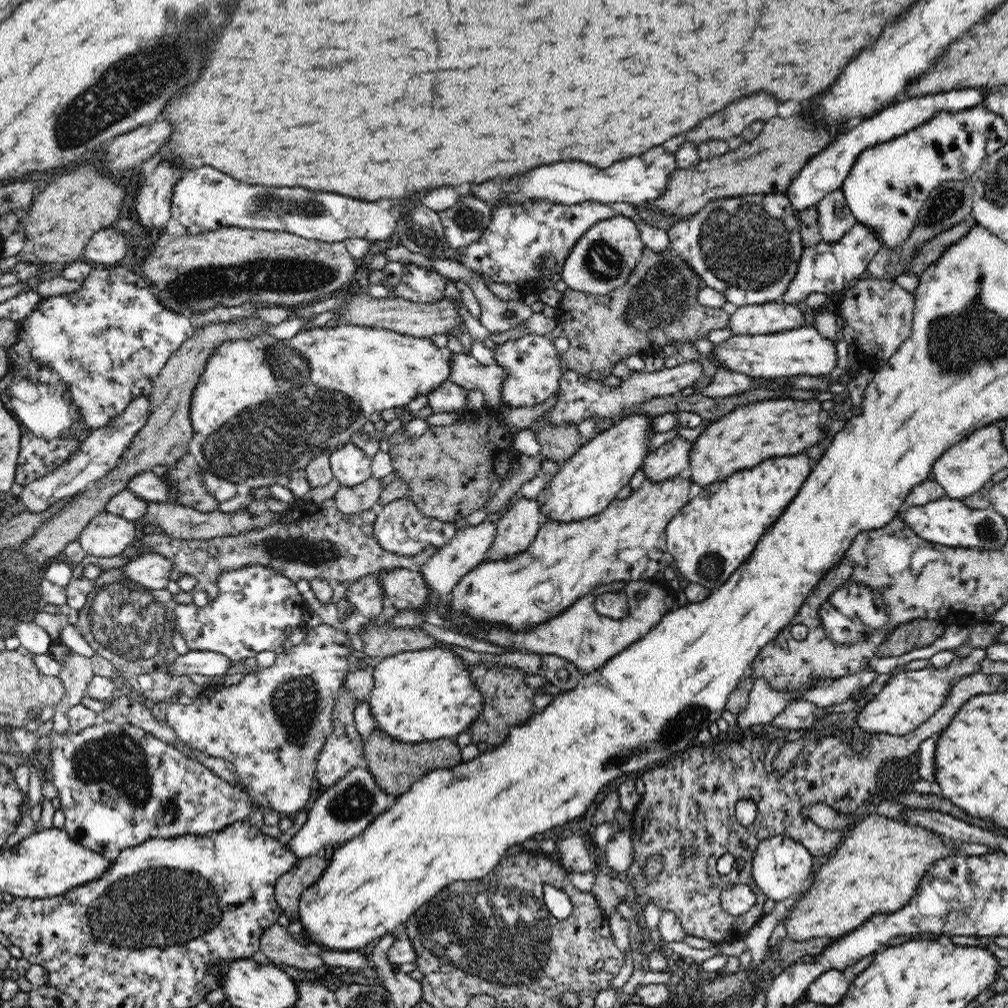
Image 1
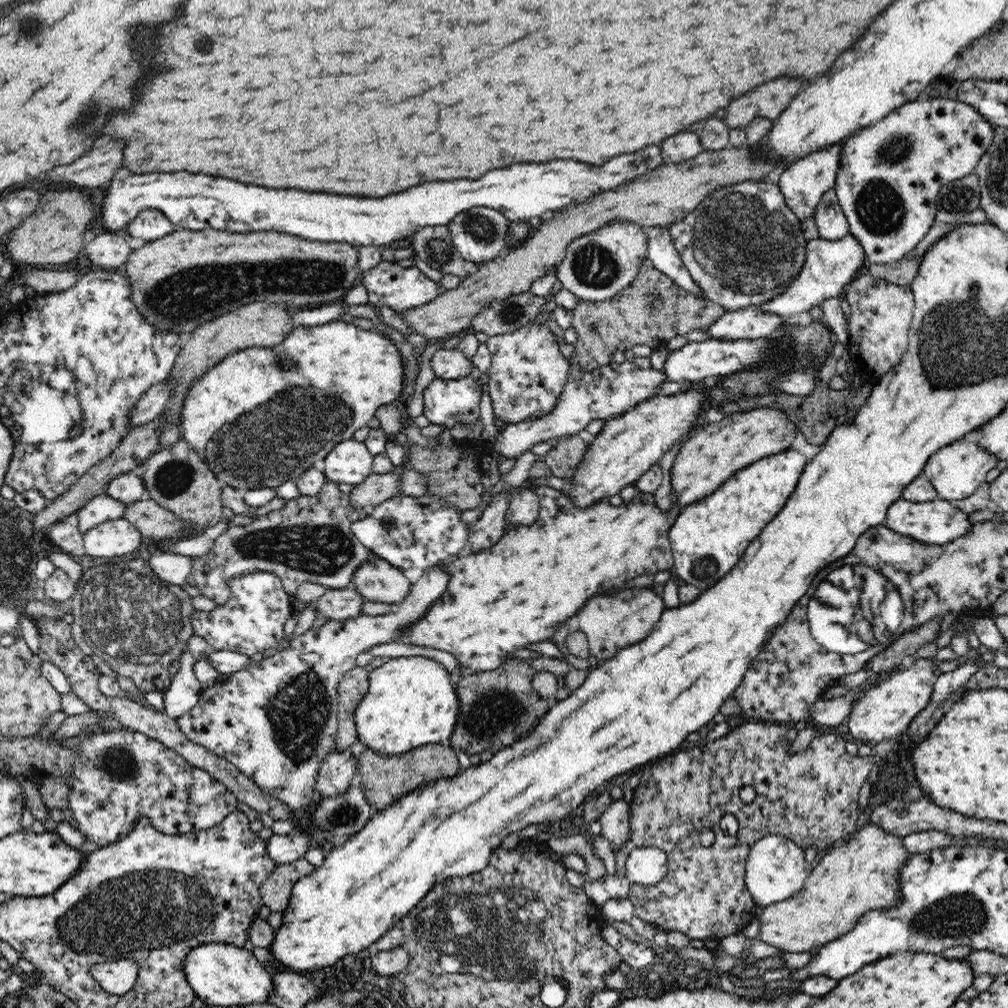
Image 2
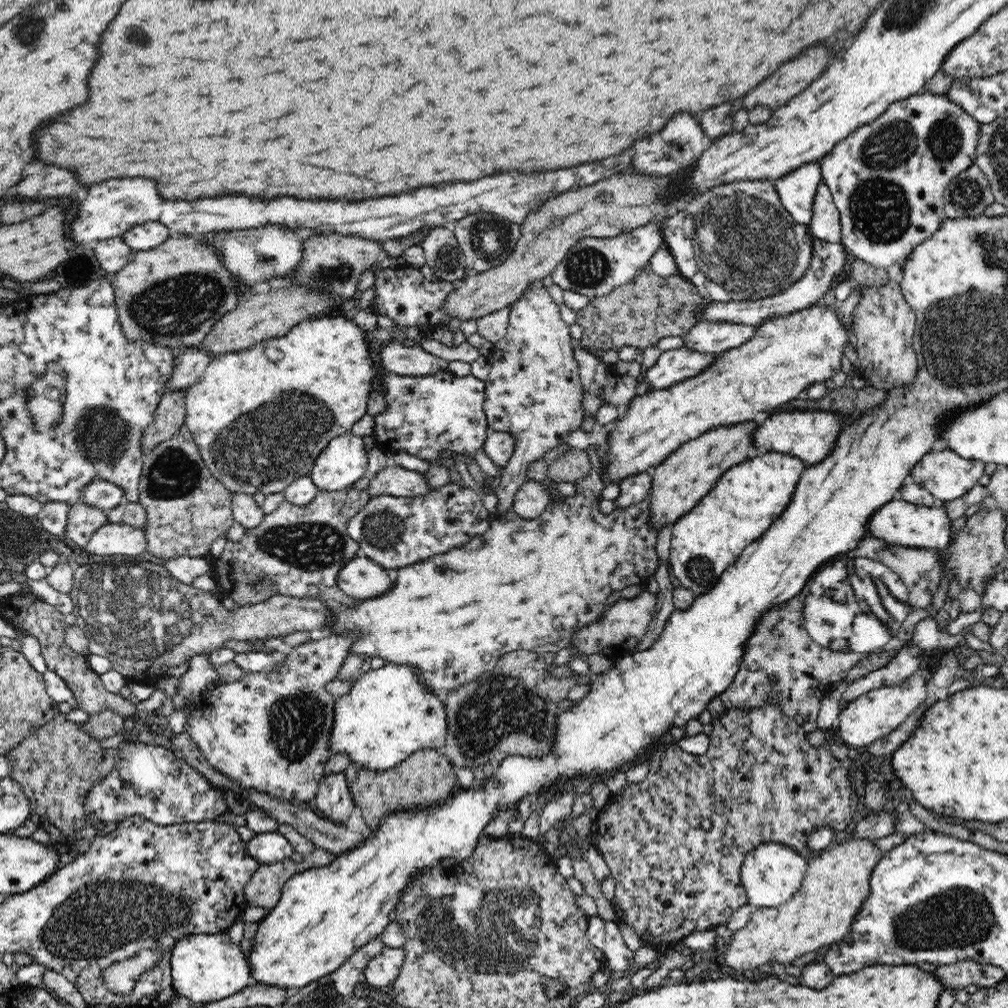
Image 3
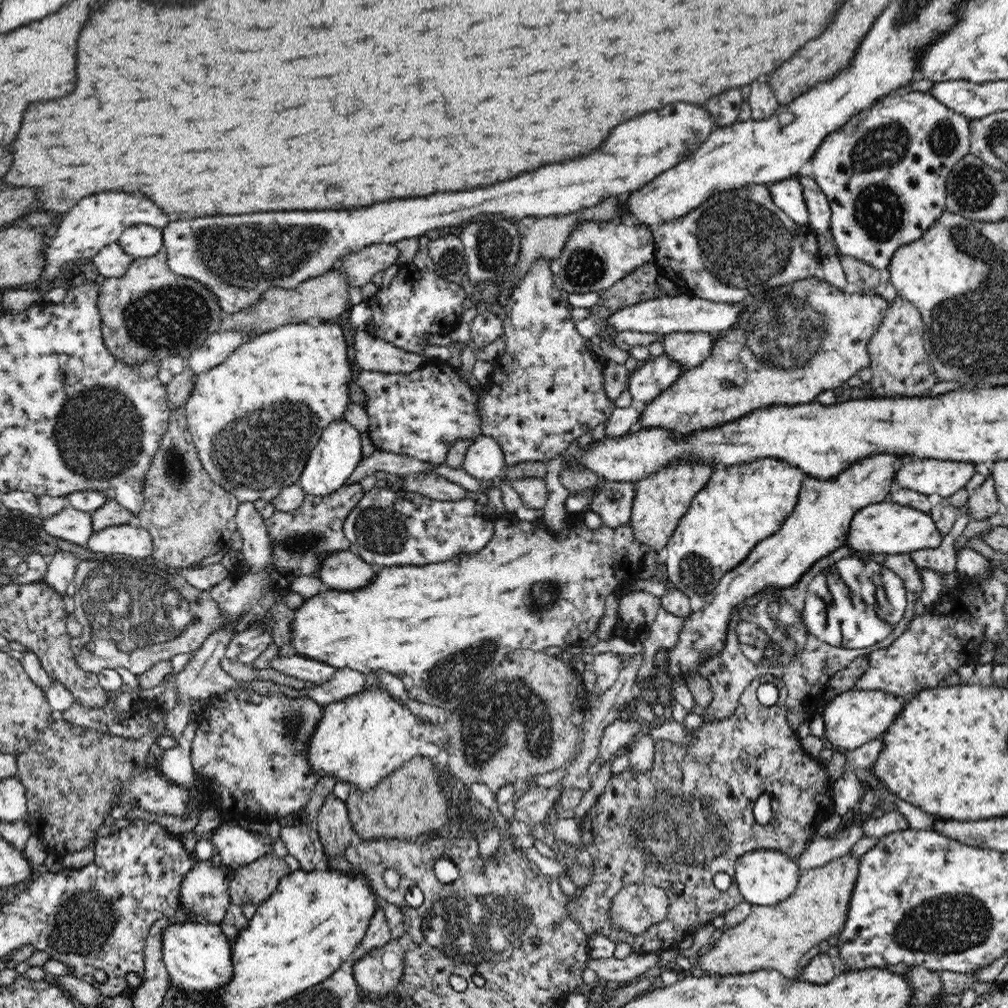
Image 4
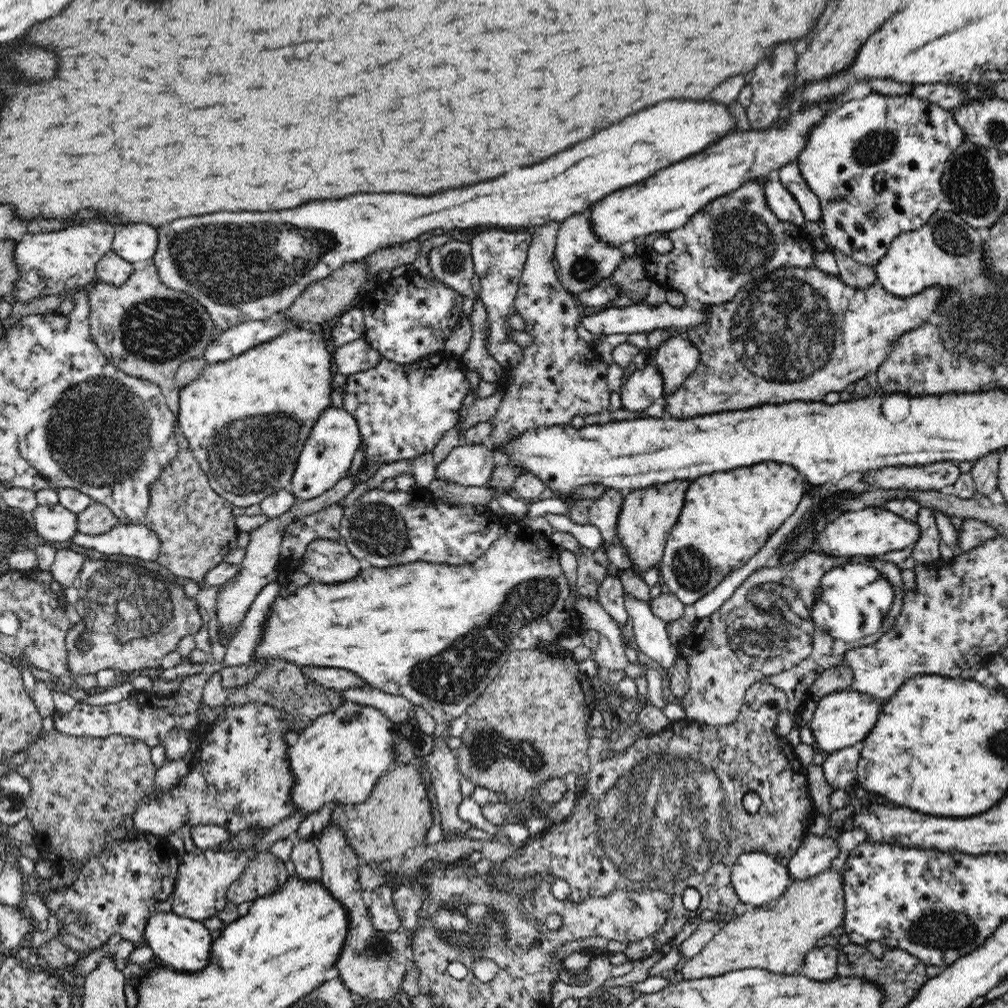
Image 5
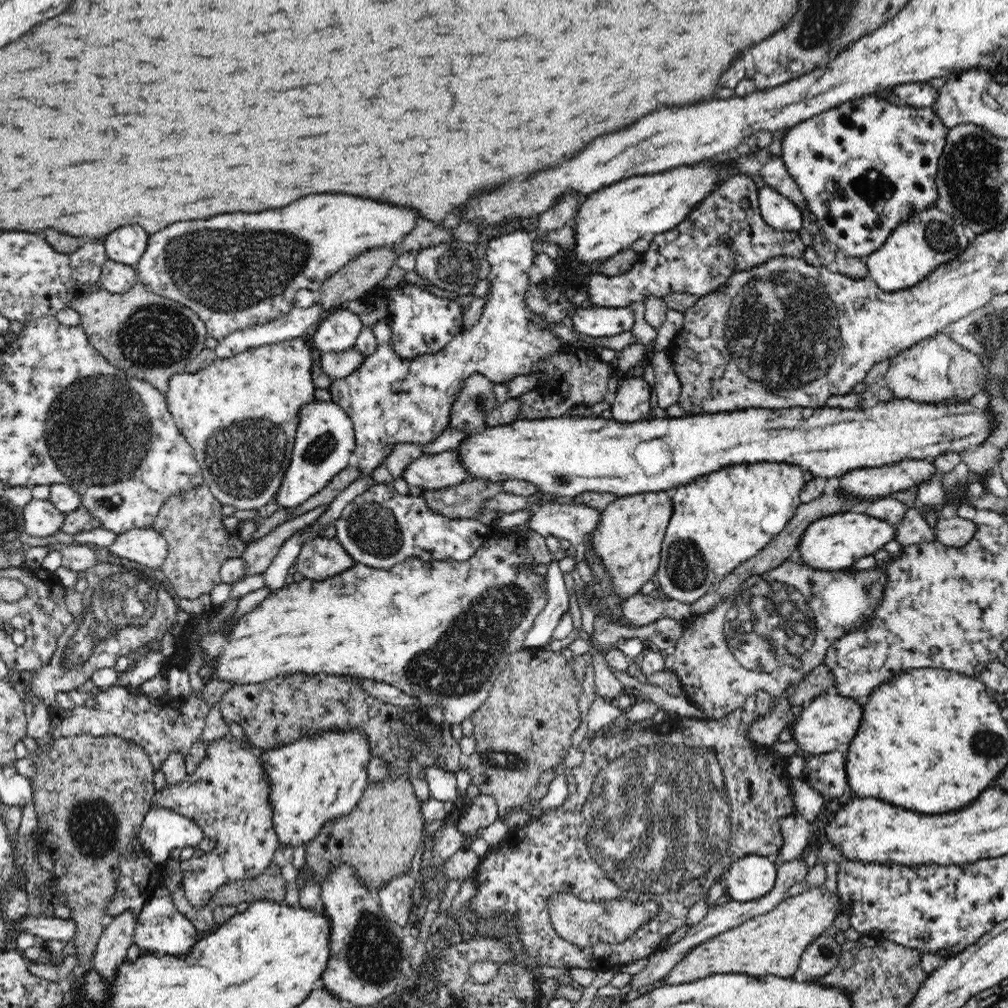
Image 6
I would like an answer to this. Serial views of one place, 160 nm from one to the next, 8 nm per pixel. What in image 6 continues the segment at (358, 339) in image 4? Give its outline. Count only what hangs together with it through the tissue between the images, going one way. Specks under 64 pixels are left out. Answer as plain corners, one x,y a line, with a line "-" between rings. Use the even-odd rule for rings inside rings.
356,348
340,352
322,352
318,358
320,368
331,381
346,378
354,369
362,364
365,358

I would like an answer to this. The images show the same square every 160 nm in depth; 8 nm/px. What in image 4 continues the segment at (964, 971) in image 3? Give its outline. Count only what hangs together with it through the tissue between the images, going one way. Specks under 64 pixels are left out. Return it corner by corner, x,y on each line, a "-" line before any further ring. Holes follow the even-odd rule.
907,965
907,970
900,975
902,975
902,977
908,981
908,985
912,987
910,1007
930,1005
932,1000
934,1000
934,996
943,990
938,972
931,971
923,966

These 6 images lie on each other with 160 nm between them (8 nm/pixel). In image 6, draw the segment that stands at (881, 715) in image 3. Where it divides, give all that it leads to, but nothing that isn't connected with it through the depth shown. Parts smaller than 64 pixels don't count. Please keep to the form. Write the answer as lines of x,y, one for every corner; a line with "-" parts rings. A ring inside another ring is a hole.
823,693
804,705
800,714
792,723
791,741
801,748
807,757
826,754
832,751
845,752
848,744
854,739
862,720
862,703
844,696

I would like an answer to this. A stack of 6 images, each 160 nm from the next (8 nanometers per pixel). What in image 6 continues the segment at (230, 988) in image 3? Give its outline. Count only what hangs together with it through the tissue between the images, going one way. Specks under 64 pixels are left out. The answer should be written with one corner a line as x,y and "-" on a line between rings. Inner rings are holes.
166,887
157,888
150,894
150,898
142,904
142,910
138,912
134,943
140,949
150,950
156,956
170,954
172,956
184,956
190,952
192,946
199,940
196,927
188,920
173,903
170,891

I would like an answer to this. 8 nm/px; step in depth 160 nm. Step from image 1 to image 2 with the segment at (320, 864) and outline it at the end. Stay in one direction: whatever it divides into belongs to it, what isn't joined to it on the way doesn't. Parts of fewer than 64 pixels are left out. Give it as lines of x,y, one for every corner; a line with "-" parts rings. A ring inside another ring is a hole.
304,858
277,865
268,878
258,886
260,904
266,912
283,912
290,900
290,890
300,878
314,872
315,867

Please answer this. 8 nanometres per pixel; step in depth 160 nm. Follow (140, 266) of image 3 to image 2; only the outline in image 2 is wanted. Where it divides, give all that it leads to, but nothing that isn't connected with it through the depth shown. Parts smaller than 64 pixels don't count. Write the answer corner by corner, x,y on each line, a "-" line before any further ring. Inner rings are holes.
176,229
164,235
164,238
133,250
125,267
126,278
130,281
130,301
142,316
141,320
154,327
158,333
186,336
202,324
258,300
280,302
298,308
313,302
340,303
362,276
358,260
358,248
349,243
312,241
276,231
230,233
214,229

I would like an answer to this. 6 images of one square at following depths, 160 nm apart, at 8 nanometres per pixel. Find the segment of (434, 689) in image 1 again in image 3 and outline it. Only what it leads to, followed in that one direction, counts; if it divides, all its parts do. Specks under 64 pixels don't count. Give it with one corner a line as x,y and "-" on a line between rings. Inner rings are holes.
400,664
384,665
384,667
379,670
368,670
368,672
362,673
360,678
356,679
352,689
347,694
344,694
342,697
336,697
334,725
329,739
328,749
330,749
331,755
348,755
348,762
355,764
357,770
368,769
370,771
385,771
394,768
401,762
404,762
406,758
413,755
416,751
422,749
442,750
447,736
447,716
444,709
445,705
441,699
438,696
435,696
428,688
419,684
419,679
415,674
415,670
413,670
410,666
401,666

